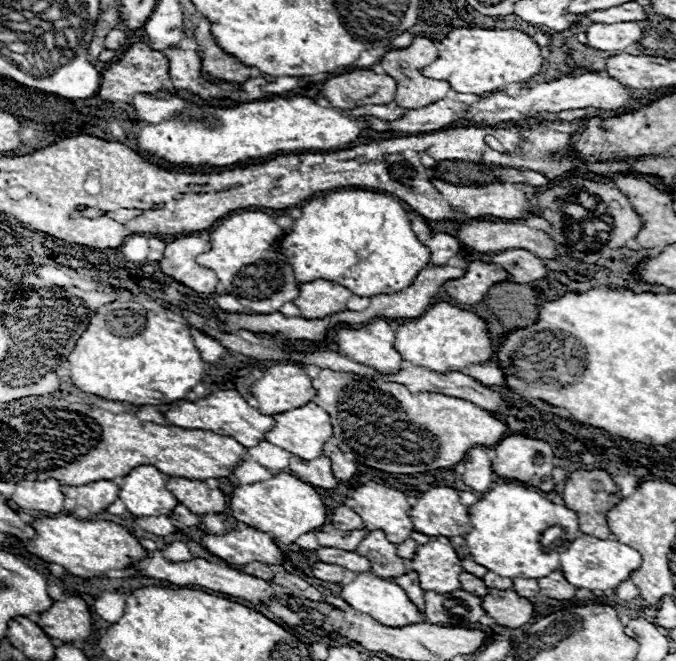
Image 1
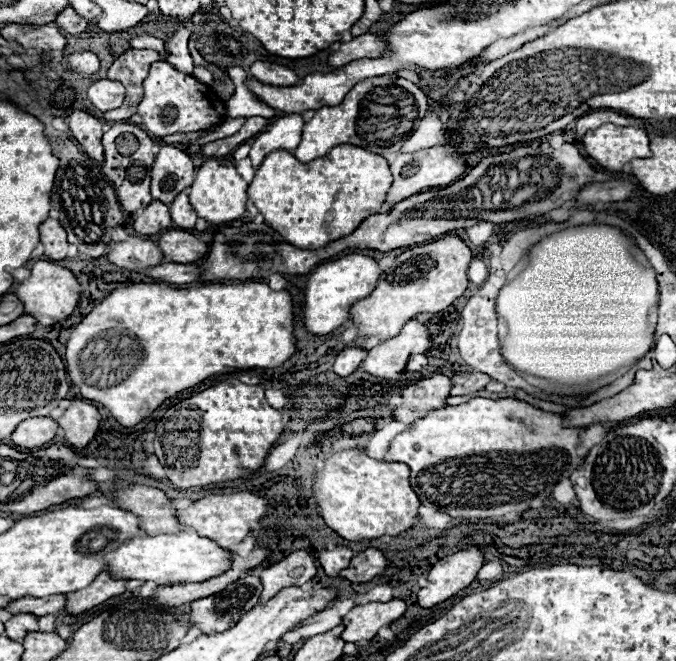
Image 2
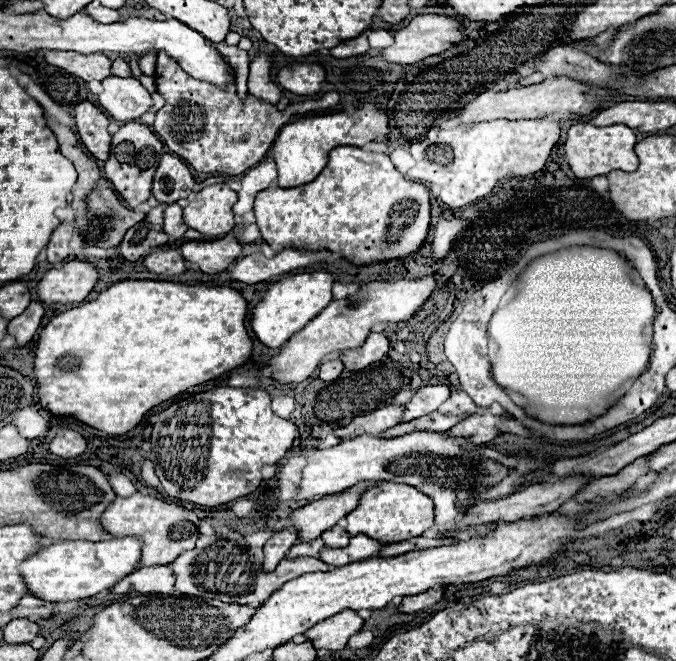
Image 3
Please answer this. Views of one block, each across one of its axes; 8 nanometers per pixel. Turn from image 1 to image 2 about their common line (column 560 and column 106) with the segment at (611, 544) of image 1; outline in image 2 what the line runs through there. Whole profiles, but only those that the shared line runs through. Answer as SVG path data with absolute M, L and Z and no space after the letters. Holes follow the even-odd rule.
M192 530L178 534L136 536L122 542L116 550L106 552L106 570L114 580L154 580L158 586L178 582L202 582L218 576L230 564L230 552L216 546L212 540L198 536Z

